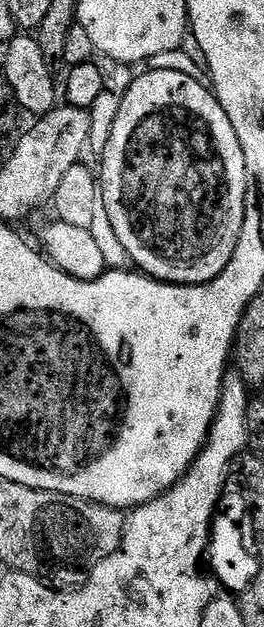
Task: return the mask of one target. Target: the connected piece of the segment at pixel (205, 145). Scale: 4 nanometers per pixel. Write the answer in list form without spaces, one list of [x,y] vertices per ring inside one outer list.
[[[179,71],[140,72],[135,82],[129,87],[129,95],[125,95],[121,103],[117,123],[113,123],[113,135],[109,135],[109,147],[105,147],[101,172],[103,172],[103,177],[101,173],[101,196],[105,199],[105,211],[109,211],[109,223],[113,223],[113,231],[117,231],[117,239],[121,239],[121,247],[125,247],[132,262],[146,276],[172,285],[203,285],[206,281],[212,281],[214,277],[221,275],[221,271],[225,271],[225,267],[233,259],[233,251],[239,242],[241,227],[245,219],[247,168],[245,167],[245,151],[241,151],[237,131],[233,131],[233,123],[229,123],[229,115],[225,115],[221,103],[210,88],[201,87],[196,80]]]

